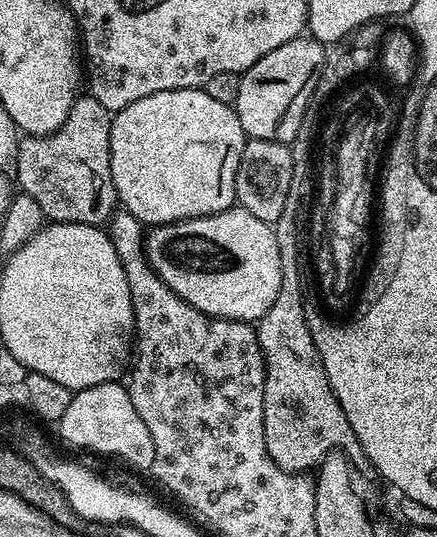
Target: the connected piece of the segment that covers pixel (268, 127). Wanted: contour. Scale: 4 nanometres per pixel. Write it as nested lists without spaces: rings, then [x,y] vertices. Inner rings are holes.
[[[299,37],[284,41],[284,45],[280,45],[280,49],[272,49],[272,53],[264,53],[256,65],[241,72],[239,96],[233,108],[249,138],[293,144],[304,113],[310,107],[318,79],[322,76],[326,53],[327,48],[318,39]]]

